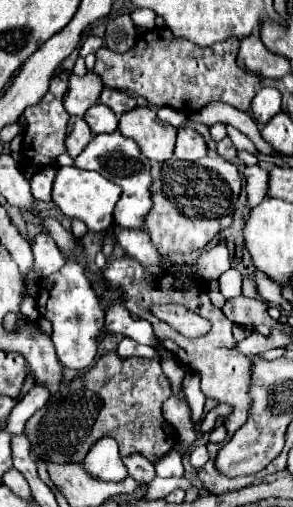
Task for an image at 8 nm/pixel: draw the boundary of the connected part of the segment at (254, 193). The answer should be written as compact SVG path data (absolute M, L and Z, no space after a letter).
M248 165L248 167L244 169L244 177L246 177L248 203L250 203L252 207L256 207L258 203L262 203L262 201L266 199L268 185L270 185L268 171L262 169L260 165Z

